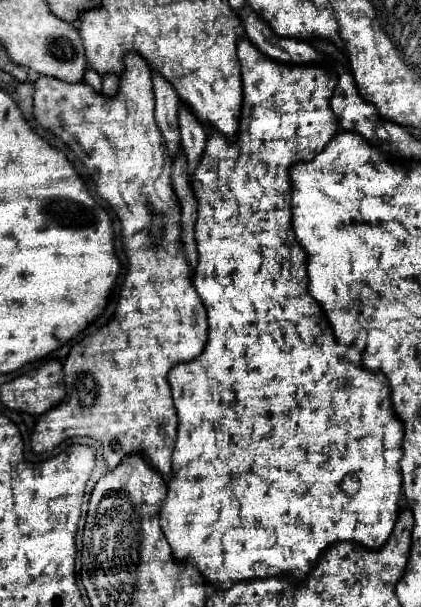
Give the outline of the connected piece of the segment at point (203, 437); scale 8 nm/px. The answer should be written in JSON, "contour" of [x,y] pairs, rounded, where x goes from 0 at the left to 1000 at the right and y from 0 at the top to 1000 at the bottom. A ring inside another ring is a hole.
{"contour":[[[591,64],[563,68],[568,104],[572,104],[572,130],[577,130],[577,176],[563,226],[544,229],[520,219],[511,209],[492,206],[492,236],[477,255],[477,265],[458,285],[454,308],[463,328],[473,334],[473,354],[463,367],[463,397],[473,433],[458,453],[463,476],[482,493],[482,502],[496,519],[496,549],[487,575],[473,588],[420,598],[401,611],[401,634],[411,644],[411,661],[425,687],[420,700],[420,727],[411,743],[411,773],[397,792],[397,815],[382,832],[378,862],[382,871],[411,904],[411,914],[425,924],[458,924],[487,957],[511,960],[525,970],[544,970],[549,964],[587,954],[629,954],[629,951],[696,951],[705,957],[724,954],[729,944],[748,934],[753,918],[796,891],[843,891],[872,904],[900,904],[910,891],[933,875],[943,858],[948,825],[952,825],[952,730],[957,730],[957,697],[933,680],[929,667],[929,641],[910,614],[891,614],[848,601],[848,572],[810,572],[786,549],[777,526],[758,526],[762,506],[729,483],[729,427],[696,427],[701,384],[691,374],[691,305],[682,295],[682,282],[701,265],[743,262],[805,216],[805,199],[796,186],[786,186],[786,157],[800,140],[796,120],[786,120],[781,107],[663,107],[663,100],[644,100],[644,94],[625,94],[615,81]],[[819,783],[843,783],[857,796],[853,809],[829,819],[810,806],[810,792]]]}

